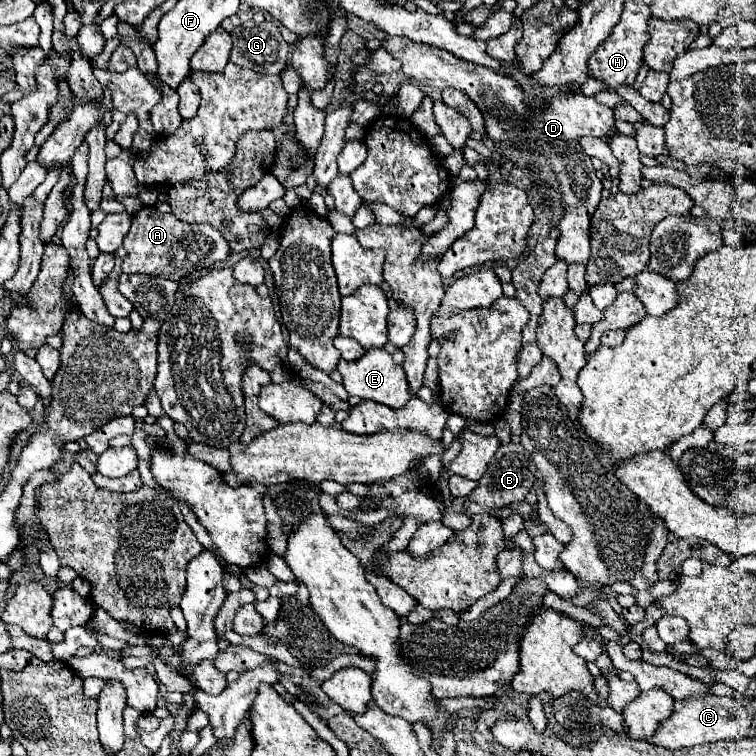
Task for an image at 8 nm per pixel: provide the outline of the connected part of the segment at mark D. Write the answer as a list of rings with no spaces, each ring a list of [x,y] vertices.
[[[386,36],[382,40],[382,48],[386,48],[394,58],[402,62],[402,72],[408,78],[438,90],[458,88],[466,92],[470,100],[480,108],[486,122],[486,132],[496,144],[504,146],[518,144],[526,150],[542,154],[552,162],[564,204],[564,216],[560,218],[558,224],[562,234],[556,246],[556,258],[562,258],[568,264],[572,262],[586,264],[590,258],[590,220],[602,200],[600,196],[602,182],[596,176],[596,170],[590,166],[592,164],[590,156],[580,148],[580,138],[591,136],[607,141],[612,133],[616,133],[612,108],[602,106],[594,98],[576,92],[558,90],[550,100],[544,100],[540,110],[530,112],[532,104],[526,100],[526,92],[510,76],[502,76],[490,68],[458,60],[446,50],[426,44],[416,44],[412,40],[406,40],[404,36]]]

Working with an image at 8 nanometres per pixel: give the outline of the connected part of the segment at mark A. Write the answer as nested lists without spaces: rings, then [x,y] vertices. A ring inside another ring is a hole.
[[[144,206],[134,214],[132,228],[124,238],[124,248],[128,252],[122,266],[126,274],[156,274],[168,280],[180,280],[200,268],[210,268],[230,254],[224,236],[210,224],[182,222],[172,212],[164,214],[154,206]]]

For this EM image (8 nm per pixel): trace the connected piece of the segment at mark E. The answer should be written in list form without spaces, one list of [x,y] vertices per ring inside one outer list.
[[[370,348],[356,362],[340,360],[338,372],[344,378],[344,388],[348,390],[350,396],[358,396],[362,400],[374,400],[374,402],[380,402],[380,404],[390,406],[390,408],[402,408],[410,400],[406,372],[402,366],[394,364],[392,356],[384,348]]]

